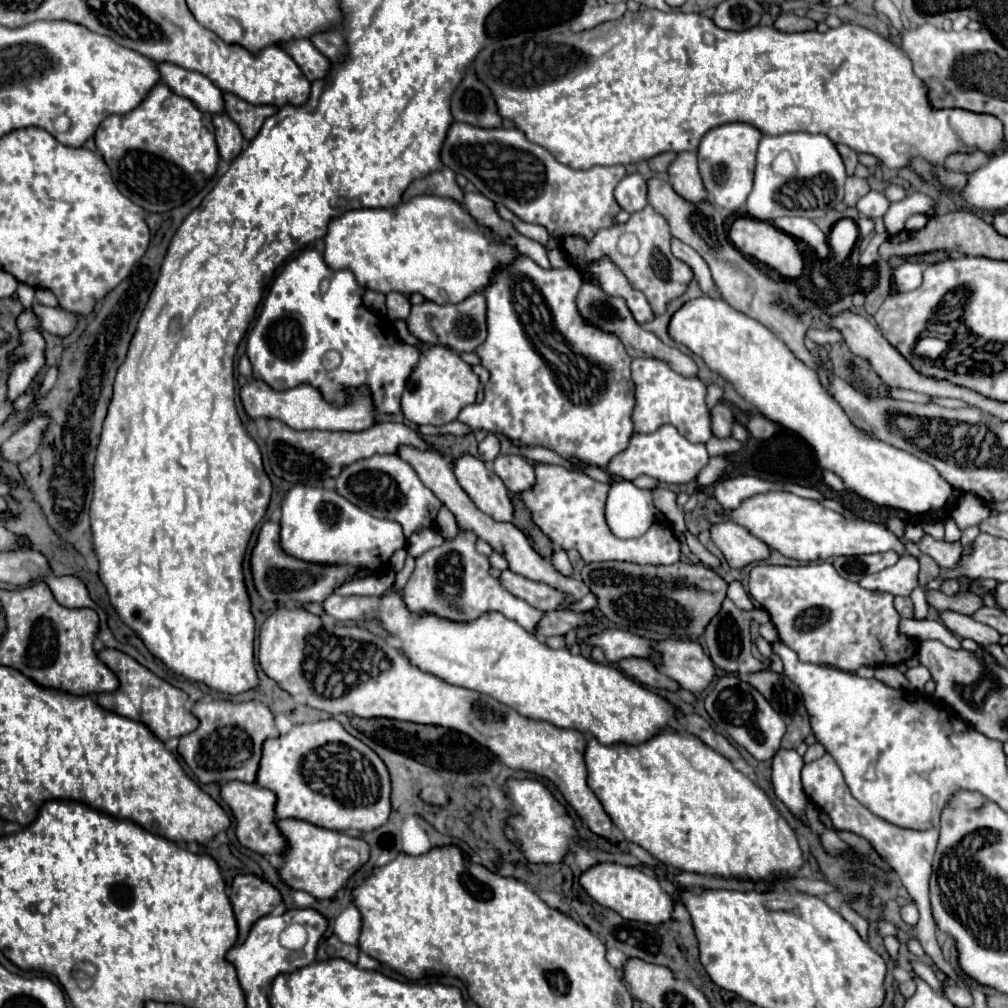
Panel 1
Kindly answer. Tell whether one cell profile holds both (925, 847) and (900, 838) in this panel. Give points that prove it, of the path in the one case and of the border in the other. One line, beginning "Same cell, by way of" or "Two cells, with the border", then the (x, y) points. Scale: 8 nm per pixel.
Same cell, by way of (928, 843)

